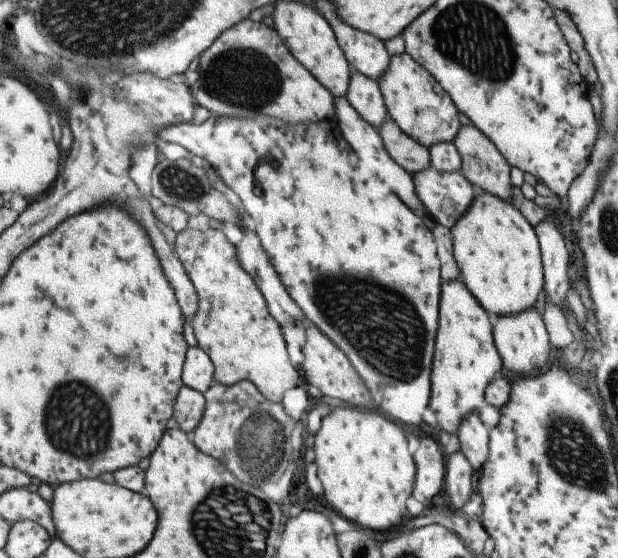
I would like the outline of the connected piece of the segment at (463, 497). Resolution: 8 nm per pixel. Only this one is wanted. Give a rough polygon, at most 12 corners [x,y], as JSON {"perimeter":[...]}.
{"perimeter":[[461,449],[450,455],[445,485],[459,510],[470,499],[474,467]]}

